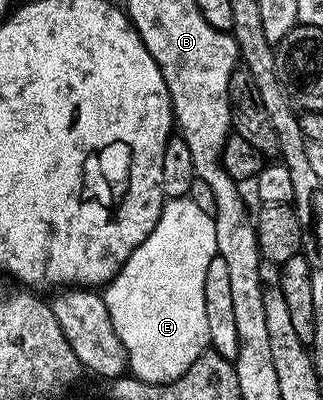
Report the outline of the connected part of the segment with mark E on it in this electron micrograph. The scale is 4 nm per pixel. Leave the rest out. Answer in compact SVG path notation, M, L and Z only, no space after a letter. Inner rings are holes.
M188 197L170 199L162 206L161 216L153 232L129 254L127 261L117 270L116 277L104 284L103 298L107 305L107 313L111 313L111 325L115 327L115 333L129 358L128 370L132 378L142 379L148 383L174 383L176 379L183 377L183 373L187 373L187 369L191 369L191 365L195 365L195 361L207 350L209 330L207 329L207 305L203 301L203 280L207 277L207 265L211 265L211 261L216 258L218 258L218 253L213 216L203 213L203 210L199 209L199 206Z

